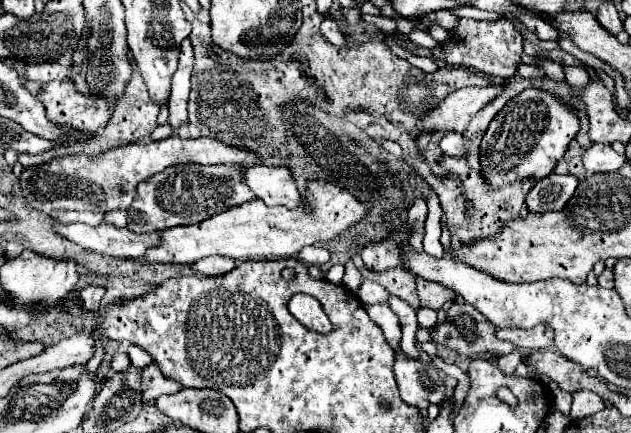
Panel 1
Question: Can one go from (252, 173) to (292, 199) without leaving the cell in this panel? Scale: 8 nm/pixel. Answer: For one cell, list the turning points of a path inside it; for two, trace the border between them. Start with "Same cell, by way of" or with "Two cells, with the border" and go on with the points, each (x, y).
Same cell, by way of (292, 196)

